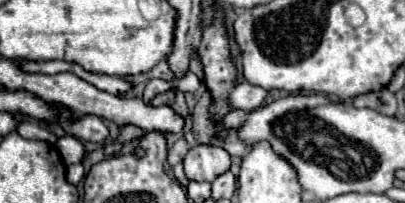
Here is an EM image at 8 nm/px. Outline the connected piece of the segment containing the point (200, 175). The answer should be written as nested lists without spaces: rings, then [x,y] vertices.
[[[194,146],[184,158],[184,172],[188,180],[212,182],[230,168],[230,156],[222,146]]]

